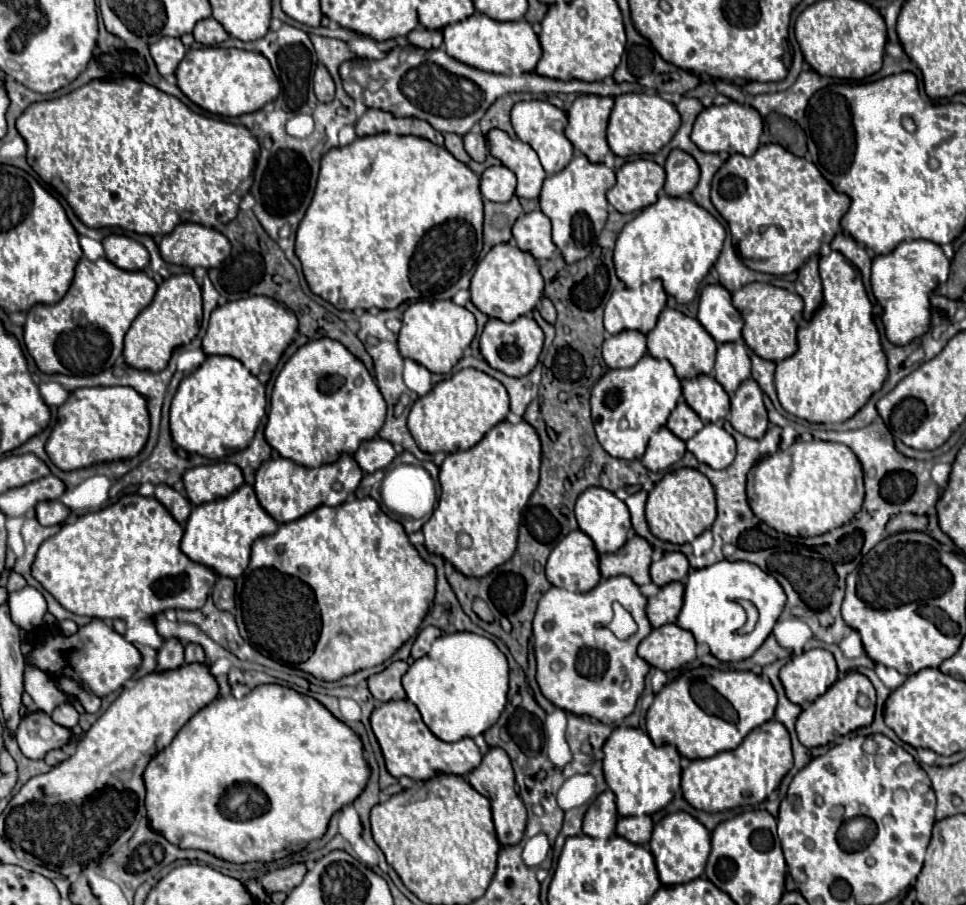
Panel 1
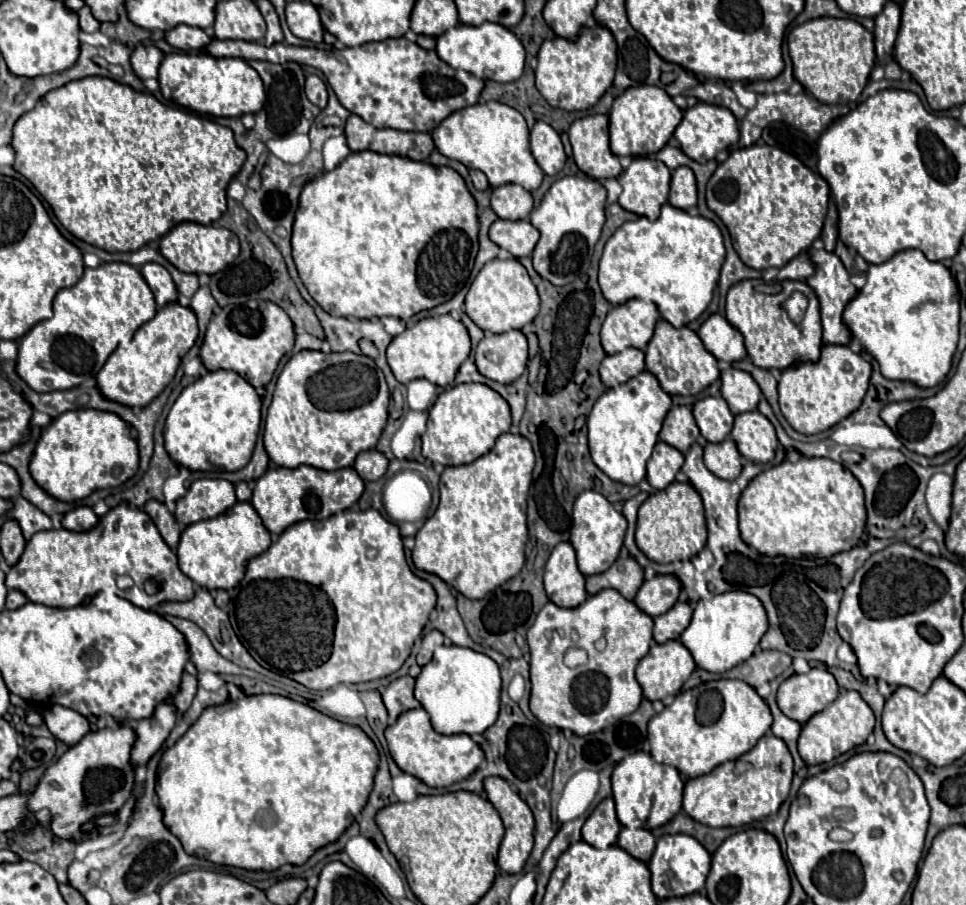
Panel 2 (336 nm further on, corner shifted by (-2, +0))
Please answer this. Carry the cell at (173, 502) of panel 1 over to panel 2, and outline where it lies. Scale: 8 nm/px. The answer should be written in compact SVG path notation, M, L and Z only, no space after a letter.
M149 500L143 510L151 516L151 520L155 522L155 526L157 526L159 534L163 536L163 540L167 542L167 546L169 546L171 550L175 550L181 532L179 532L177 520L175 520L173 514L165 508L165 504L161 504L161 502L157 502L157 500Z

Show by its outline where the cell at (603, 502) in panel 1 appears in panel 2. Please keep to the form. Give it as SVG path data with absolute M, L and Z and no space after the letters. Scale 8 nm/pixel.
M593 490L581 492L573 506L573 526L571 526L571 536L569 536L569 542L577 554L579 572L583 576L593 576L593 574L605 572L619 556L625 530L627 530L625 516L621 512L617 512L605 496L601 496L599 492L593 492Z

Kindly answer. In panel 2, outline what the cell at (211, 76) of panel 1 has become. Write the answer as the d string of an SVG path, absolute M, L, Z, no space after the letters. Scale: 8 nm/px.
M167 54L159 66L159 86L167 100L175 100L179 106L189 108L197 114L211 116L233 116L255 114L263 108L265 90L259 74L239 58L213 58L207 54Z

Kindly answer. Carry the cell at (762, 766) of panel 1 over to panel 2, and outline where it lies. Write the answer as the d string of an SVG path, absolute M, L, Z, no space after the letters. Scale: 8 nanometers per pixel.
M765 734L753 750L737 762L725 762L713 772L687 780L683 792L683 810L699 824L713 828L745 826L775 814L789 796L793 778L793 758L785 742L773 734Z

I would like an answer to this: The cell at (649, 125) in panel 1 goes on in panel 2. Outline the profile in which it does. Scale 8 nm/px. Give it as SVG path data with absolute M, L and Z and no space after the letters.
M631 86L615 98L609 114L609 136L611 152L615 156L647 156L659 152L673 136L683 112L659 86Z

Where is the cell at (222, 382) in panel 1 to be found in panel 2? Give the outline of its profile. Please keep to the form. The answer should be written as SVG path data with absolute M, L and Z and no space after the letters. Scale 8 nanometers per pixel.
M229 370L207 372L205 376L189 384L171 406L163 431L165 450L173 462L189 470L237 472L251 460L259 434L259 424L261 424L261 398L257 396L255 388L247 384L247 380L243 380L237 372Z

